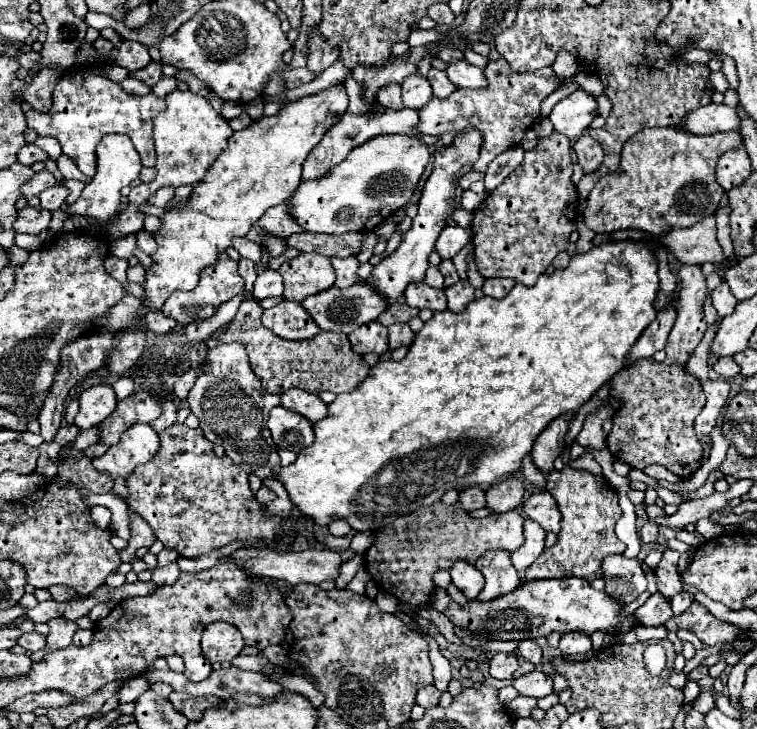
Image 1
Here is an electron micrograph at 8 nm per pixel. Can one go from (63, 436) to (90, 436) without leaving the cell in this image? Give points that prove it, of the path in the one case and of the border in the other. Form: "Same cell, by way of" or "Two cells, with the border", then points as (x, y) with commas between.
Two cells, with the border (69, 447), (72, 444), (72, 441), (76, 439), (76, 437), (80, 434), (81, 430)

